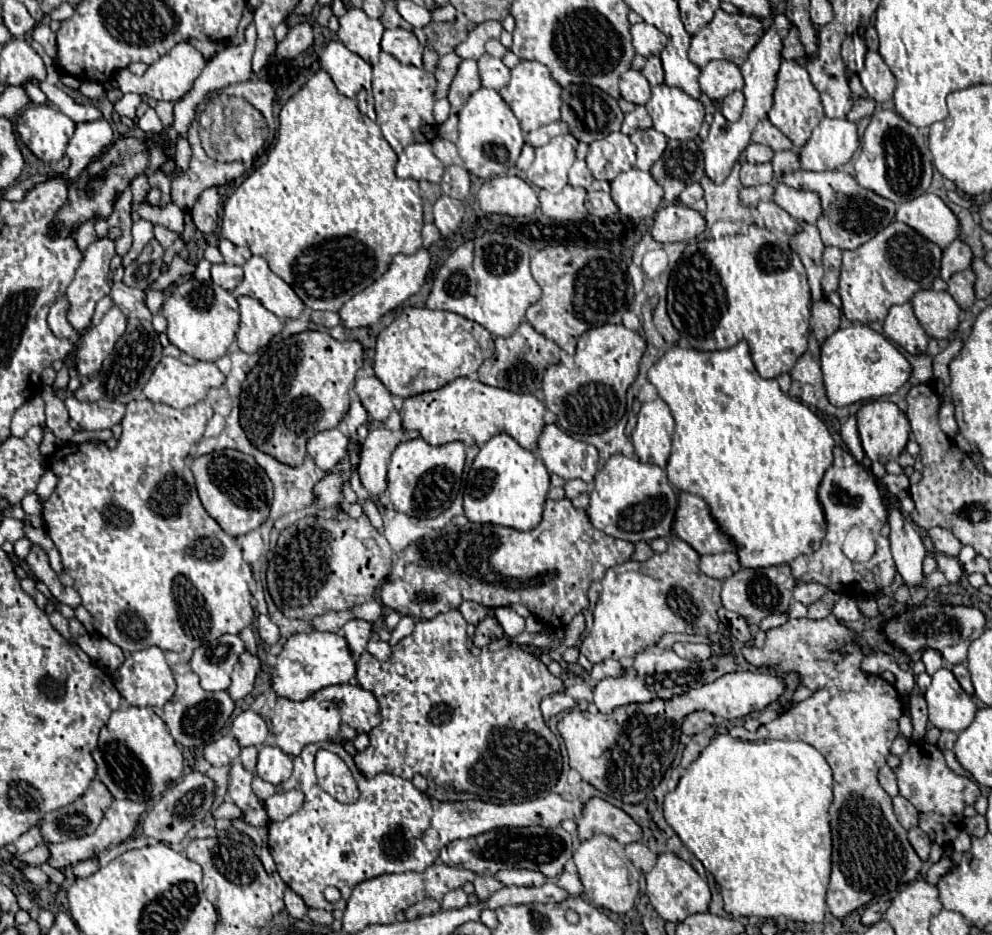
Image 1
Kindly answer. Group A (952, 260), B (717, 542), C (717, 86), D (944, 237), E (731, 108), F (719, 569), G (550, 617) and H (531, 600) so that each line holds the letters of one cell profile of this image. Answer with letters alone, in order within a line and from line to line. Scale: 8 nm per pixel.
A
B
C
D
E
F
G H

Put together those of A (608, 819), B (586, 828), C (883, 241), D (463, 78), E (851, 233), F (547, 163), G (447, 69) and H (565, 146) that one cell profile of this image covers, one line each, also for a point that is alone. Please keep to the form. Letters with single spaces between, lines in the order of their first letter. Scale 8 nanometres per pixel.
A B
C
D
E
F H
G

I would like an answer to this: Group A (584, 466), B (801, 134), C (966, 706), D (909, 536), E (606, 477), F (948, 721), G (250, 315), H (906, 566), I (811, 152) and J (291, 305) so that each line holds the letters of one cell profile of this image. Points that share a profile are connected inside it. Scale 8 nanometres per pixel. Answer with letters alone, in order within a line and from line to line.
A
B
C F
D H
E
G
I
J

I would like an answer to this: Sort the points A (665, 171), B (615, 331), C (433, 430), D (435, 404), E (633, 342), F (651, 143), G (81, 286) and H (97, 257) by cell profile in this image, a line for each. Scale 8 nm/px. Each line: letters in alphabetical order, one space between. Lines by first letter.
A
B E
C D
F
G H

